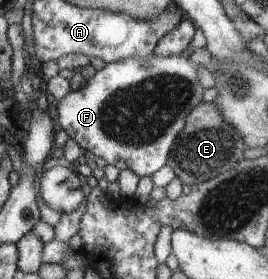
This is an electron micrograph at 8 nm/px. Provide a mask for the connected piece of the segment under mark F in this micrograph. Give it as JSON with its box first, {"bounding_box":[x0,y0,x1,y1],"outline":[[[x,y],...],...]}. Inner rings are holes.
{"bounding_box":[59,53,204,178],"outline":[[[154,53],[128,57],[106,63],[81,90],[70,92],[59,100],[59,128],[81,147],[85,156],[101,157],[104,163],[117,167],[119,171],[130,169],[140,178],[150,177],[170,162],[172,150],[183,134],[188,118],[203,102],[204,90],[199,79],[199,68],[186,53],[166,57]]]}

